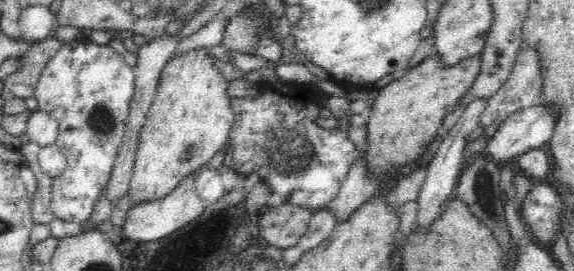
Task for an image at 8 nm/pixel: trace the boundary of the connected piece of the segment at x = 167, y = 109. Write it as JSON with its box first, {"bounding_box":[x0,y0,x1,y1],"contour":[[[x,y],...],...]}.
{"bounding_box":[127,47,234,205],"contour":[[[201,47],[187,51],[185,54],[176,54],[174,57],[171,57],[163,67],[159,77],[157,90],[153,98],[153,102],[151,103],[151,108],[149,109],[149,114],[147,114],[145,125],[141,130],[138,140],[133,174],[127,194],[131,202],[134,202],[134,205],[166,197],[167,194],[169,194],[187,175],[190,175],[193,171],[202,168],[207,162],[209,162],[221,146],[223,146],[225,142],[228,142],[230,130],[234,124],[234,114],[233,109],[231,109],[231,97],[229,97],[229,94],[227,93],[229,81],[219,73],[219,71],[217,71],[217,67],[215,67],[215,63],[213,63],[213,59],[211,58],[212,56],[207,53],[207,49],[205,49],[205,47]]]}

